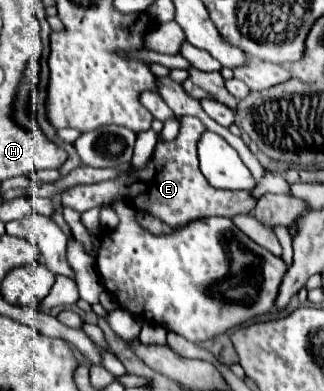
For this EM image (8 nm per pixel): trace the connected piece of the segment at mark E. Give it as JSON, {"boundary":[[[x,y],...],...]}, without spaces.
{"boundary":[[[184,116],[180,122],[182,124],[180,124],[178,136],[170,142],[160,138],[158,146],[154,148],[152,158],[146,162],[144,168],[130,166],[126,172],[118,174],[112,180],[72,186],[62,192],[62,204],[78,212],[86,212],[90,208],[98,208],[98,206],[110,204],[116,198],[122,198],[130,206],[136,206],[138,210],[146,210],[170,226],[180,226],[190,220],[198,220],[206,216],[234,218],[236,214],[252,214],[258,200],[250,194],[250,190],[242,190],[242,192],[216,190],[208,184],[204,174],[200,174],[200,166],[196,158],[196,144],[202,132],[206,130],[204,124],[194,116]]]}

